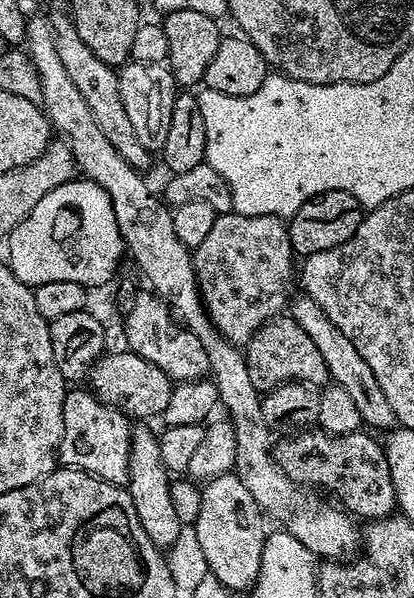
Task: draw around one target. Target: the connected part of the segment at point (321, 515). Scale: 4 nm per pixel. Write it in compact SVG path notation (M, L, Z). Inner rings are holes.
M29 18L26 50L40 78L42 110L48 116L51 130L55 134L57 131L60 134L57 136L67 143L76 159L79 174L83 178L94 180L110 197L127 254L130 259L132 255L133 261L140 266L141 273L148 278L147 286L163 300L172 319L180 327L194 333L203 349L206 349L210 378L220 394L219 406L228 410L226 418L234 429L234 474L240 478L242 485L246 485L246 489L250 489L250 497L254 497L261 512L268 517L273 515L283 530L298 537L298 541L302 541L302 545L310 549L313 557L324 561L347 560L353 554L351 551L361 546L361 528L357 520L339 506L327 507L324 503L312 503L309 507L300 507L301 488L290 477L286 477L272 459L270 439L268 443L270 428L262 417L262 395L256 390L254 381L250 381L244 352L237 344L222 337L220 330L212 324L208 310L204 307L204 298L200 296L200 286L192 264L192 251L182 245L182 241L178 241L174 234L169 204L159 194L152 195L147 181L140 176L143 174L130 166L122 153L118 153L118 149L114 149L114 145L106 141L102 129L98 129L90 113L90 105L86 105L78 89L74 89L70 75L63 68L62 61L58 61L56 39L52 35L52 24L47 18Z

